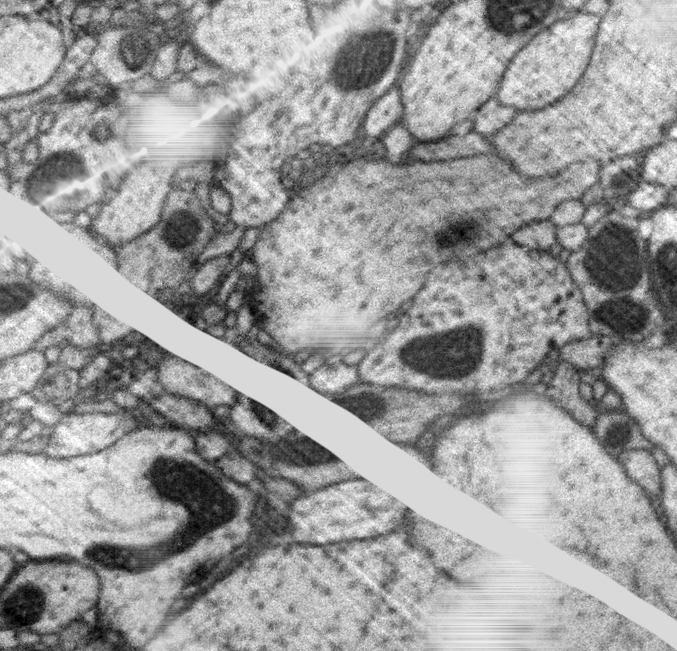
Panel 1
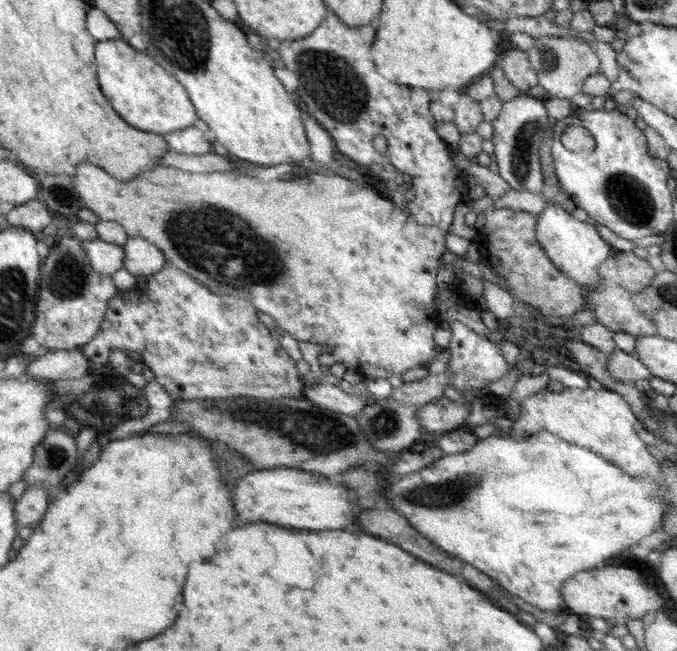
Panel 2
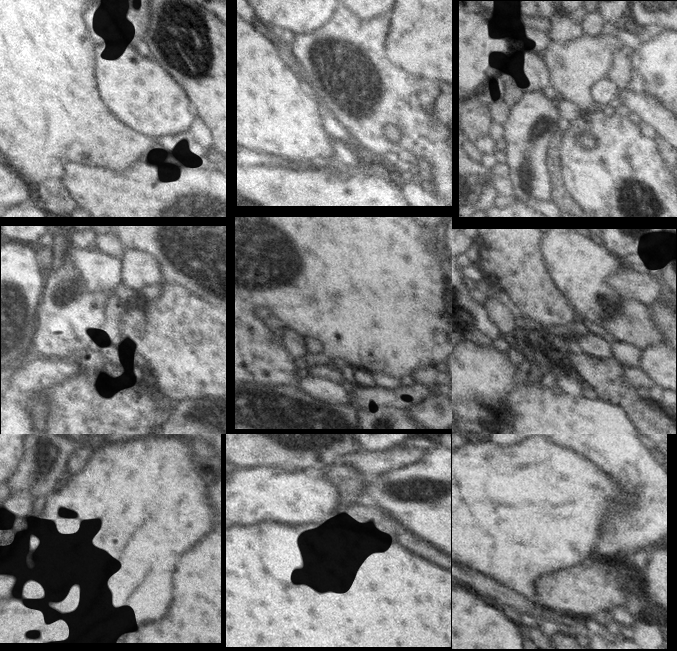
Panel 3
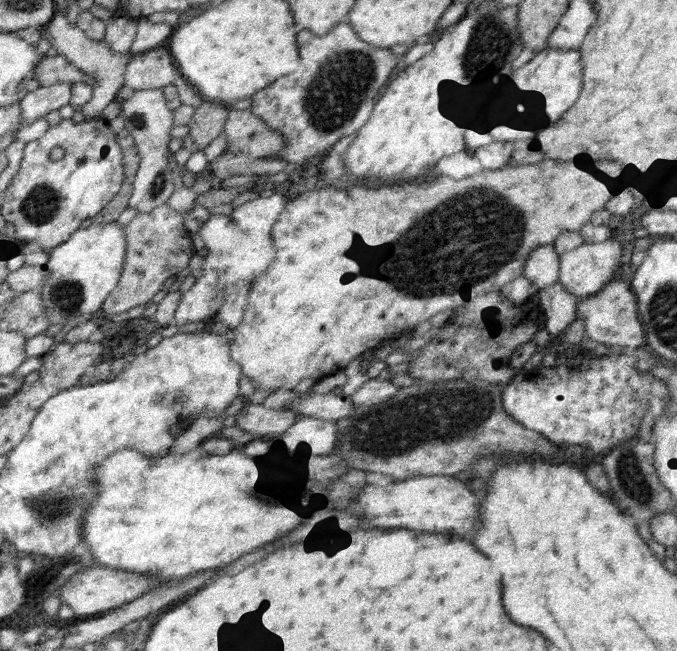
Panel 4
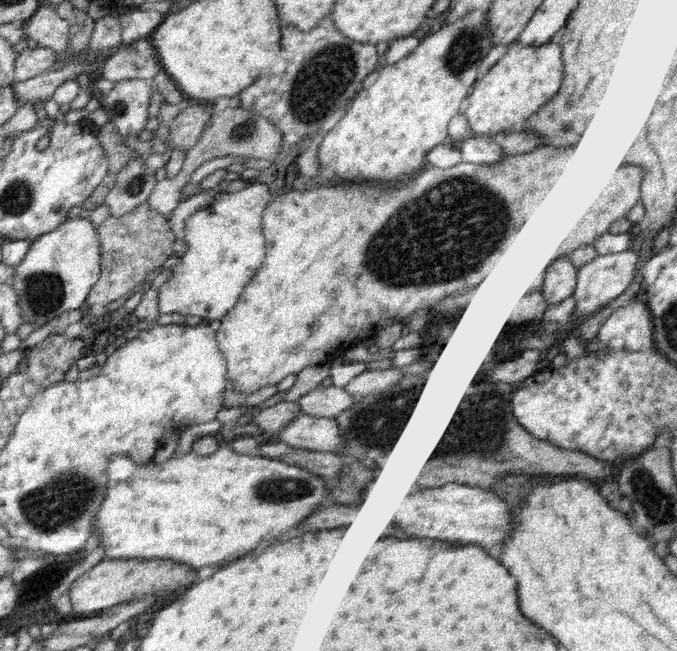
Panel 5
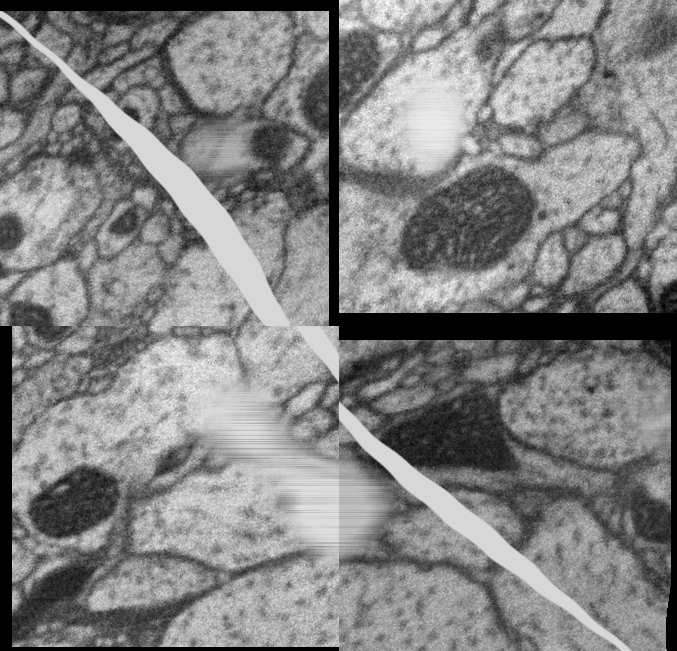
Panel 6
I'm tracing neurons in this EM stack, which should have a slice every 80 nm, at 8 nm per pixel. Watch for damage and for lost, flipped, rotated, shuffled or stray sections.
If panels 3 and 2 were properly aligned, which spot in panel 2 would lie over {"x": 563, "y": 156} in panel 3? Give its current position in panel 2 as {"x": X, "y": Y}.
{"x": 556, "y": 155}

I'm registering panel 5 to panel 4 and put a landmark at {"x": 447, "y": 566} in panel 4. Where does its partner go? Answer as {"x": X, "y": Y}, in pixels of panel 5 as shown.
{"x": 459, "y": 572}

